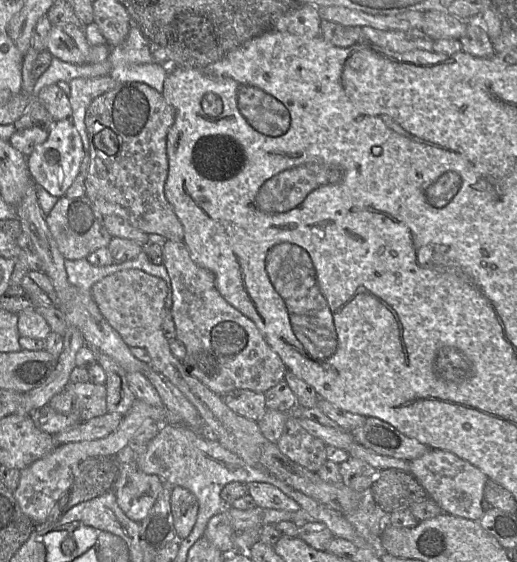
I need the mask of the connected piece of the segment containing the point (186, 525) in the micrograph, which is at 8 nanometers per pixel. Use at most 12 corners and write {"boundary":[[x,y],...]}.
{"boundary":[[175,486],[171,511],[177,540],[191,533],[199,504],[188,489]]}

